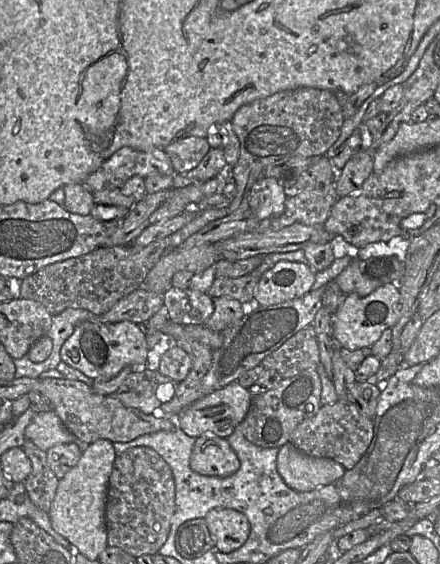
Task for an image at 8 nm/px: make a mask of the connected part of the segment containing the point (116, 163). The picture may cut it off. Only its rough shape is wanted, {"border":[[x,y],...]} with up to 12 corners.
{"border":[[124,146],[89,175],[92,192],[121,189],[131,177],[174,175],[164,149]]}

